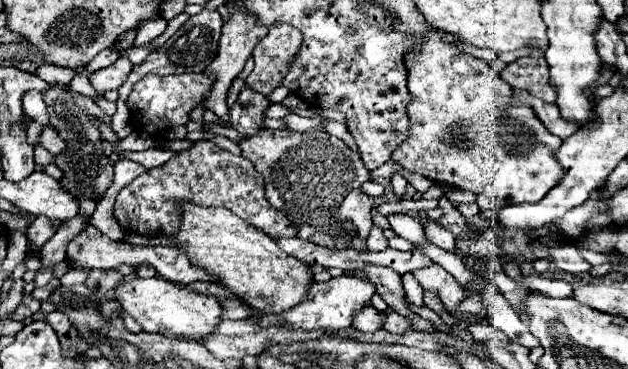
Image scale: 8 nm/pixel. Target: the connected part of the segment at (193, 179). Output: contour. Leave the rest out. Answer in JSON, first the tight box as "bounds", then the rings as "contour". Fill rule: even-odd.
{"bounds":[114,141,298,239],"contour":[[[196,141],[194,147],[180,151],[178,157],[170,159],[162,167],[150,169],[126,185],[114,203],[114,217],[126,233],[136,235],[166,235],[178,229],[178,201],[190,201],[206,207],[226,207],[246,223],[262,229],[272,239],[294,237],[298,225],[290,223],[288,217],[268,205],[262,185],[262,175],[254,169],[246,157],[236,157],[212,141]]]}

